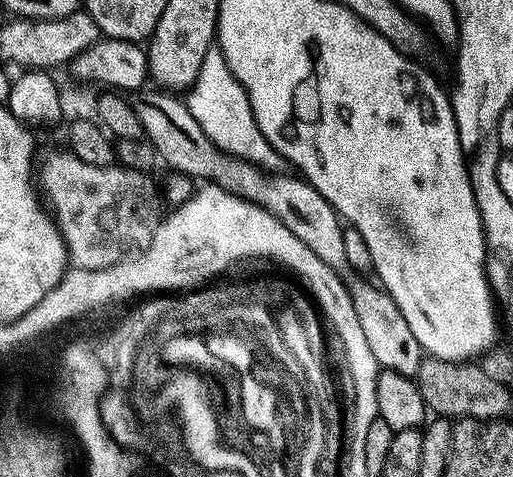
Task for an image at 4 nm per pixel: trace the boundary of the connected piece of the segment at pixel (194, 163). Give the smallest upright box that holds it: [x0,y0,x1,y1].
[129,88,350,274]

